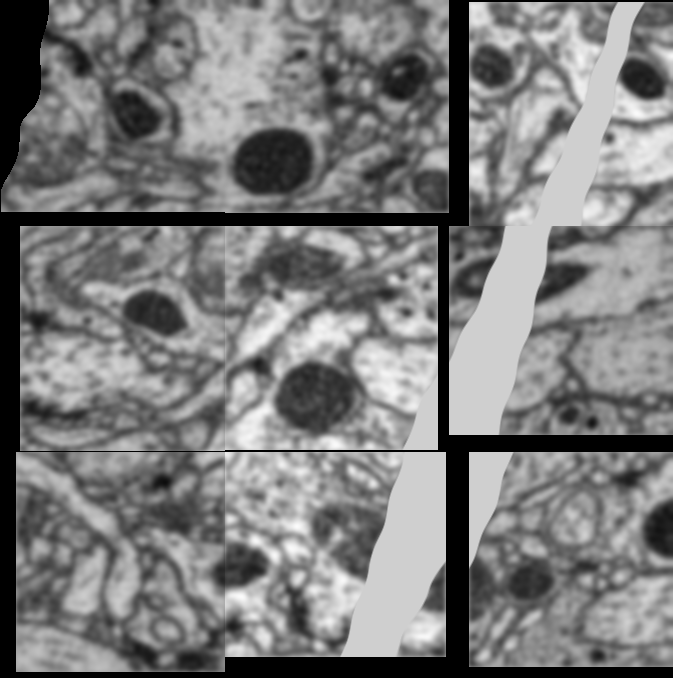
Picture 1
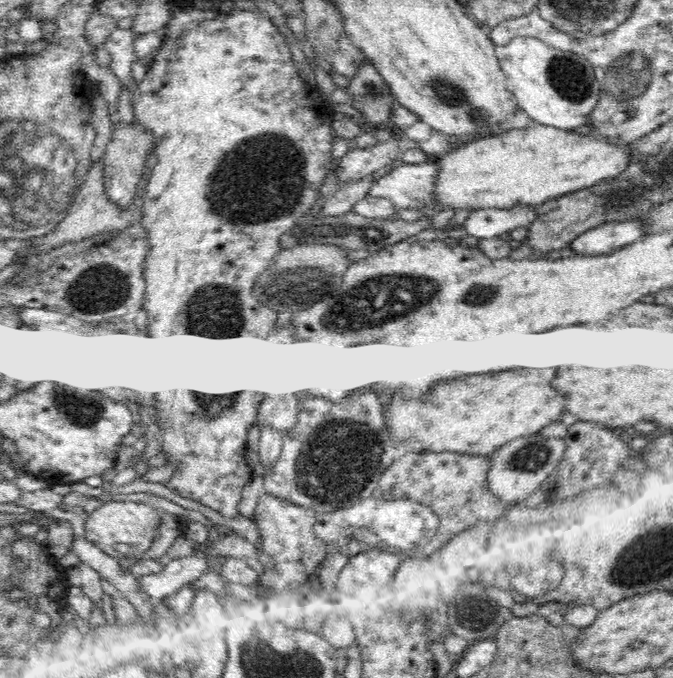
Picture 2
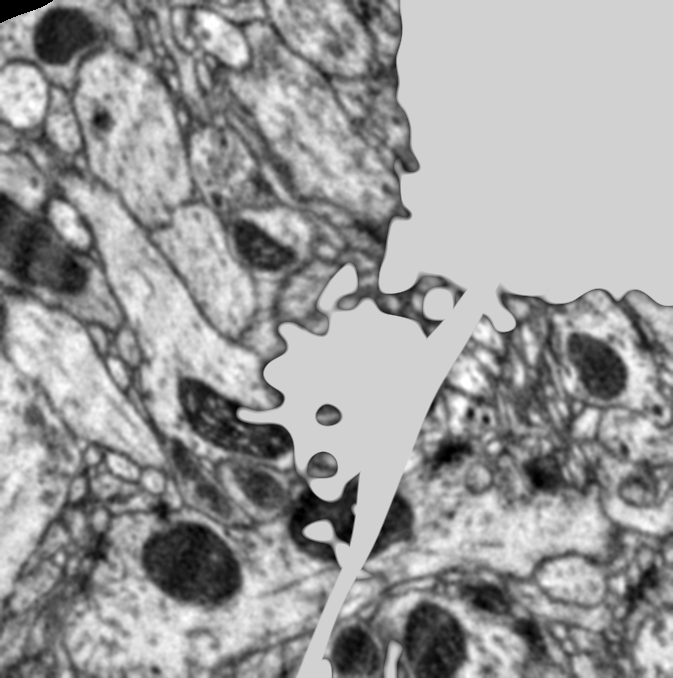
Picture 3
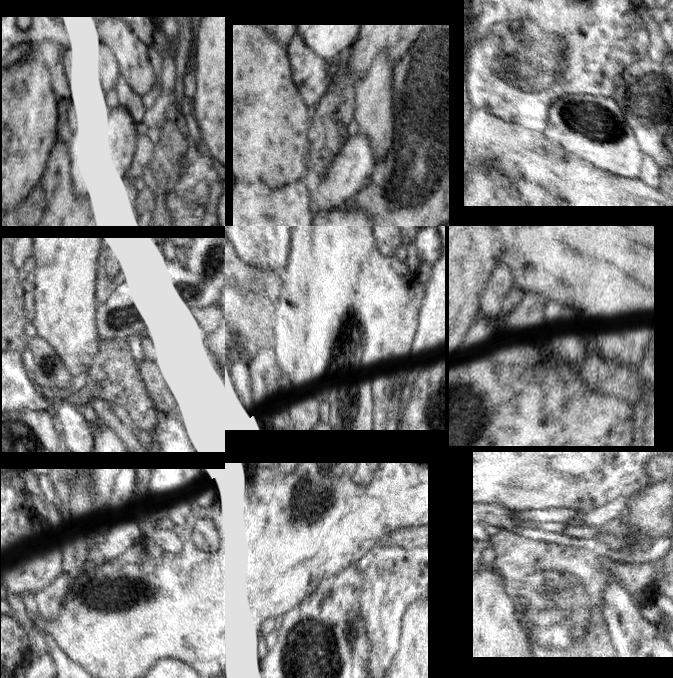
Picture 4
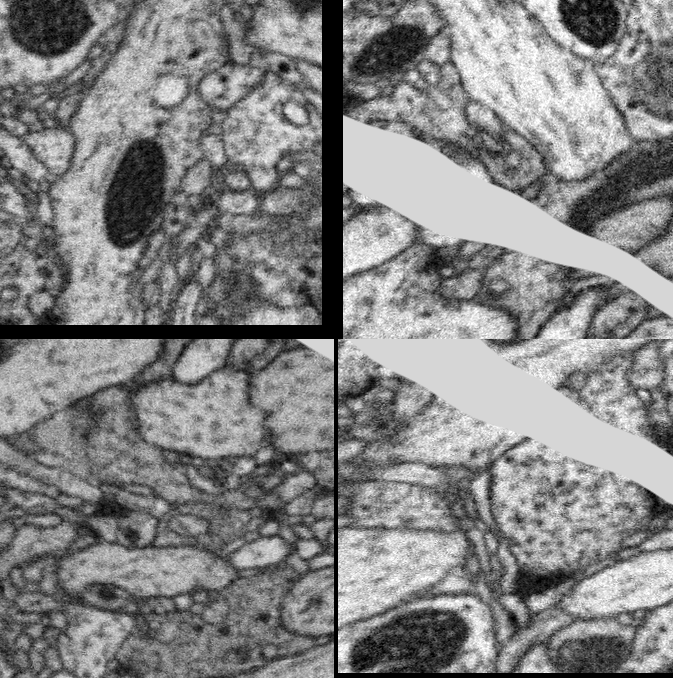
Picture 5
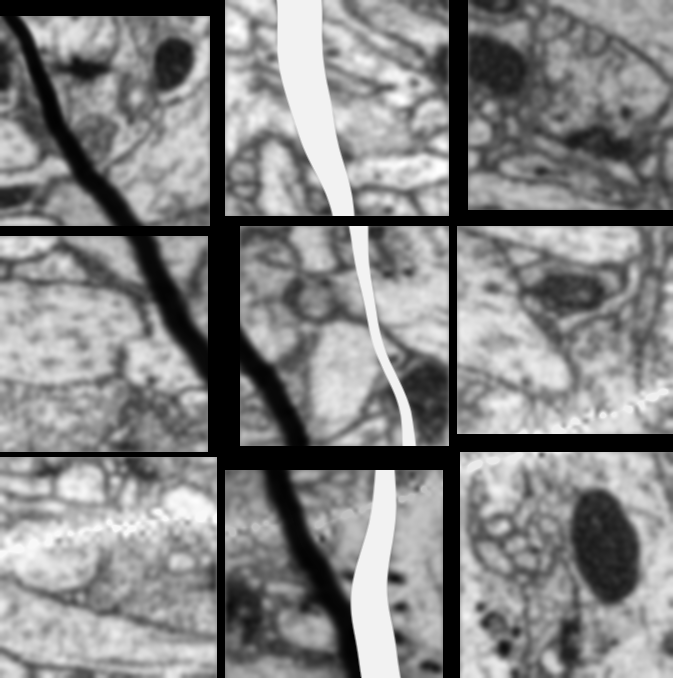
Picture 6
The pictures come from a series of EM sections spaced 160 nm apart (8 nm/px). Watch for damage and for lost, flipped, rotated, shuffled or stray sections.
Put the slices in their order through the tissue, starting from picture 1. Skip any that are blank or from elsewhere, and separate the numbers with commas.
1, 2, 3, 4, 5, 6

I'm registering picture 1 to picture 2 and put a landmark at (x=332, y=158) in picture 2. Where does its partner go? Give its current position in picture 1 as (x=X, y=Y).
(x=343, y=141)

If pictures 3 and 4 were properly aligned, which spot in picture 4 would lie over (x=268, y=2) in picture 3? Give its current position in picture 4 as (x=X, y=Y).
(x=38, y=105)

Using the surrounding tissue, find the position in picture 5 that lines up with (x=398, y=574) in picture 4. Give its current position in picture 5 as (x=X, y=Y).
(x=461, y=582)

